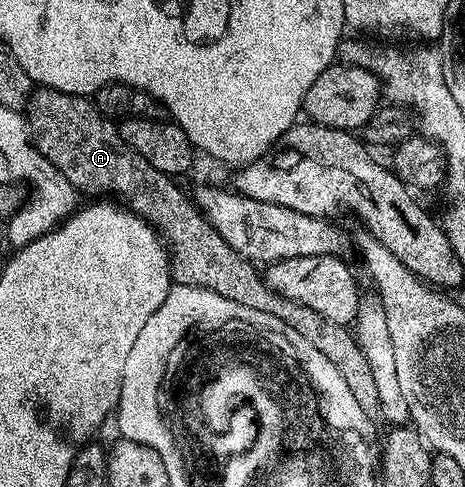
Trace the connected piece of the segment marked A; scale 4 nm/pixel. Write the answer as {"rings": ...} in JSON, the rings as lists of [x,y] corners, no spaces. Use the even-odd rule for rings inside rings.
{"rings":[[[53,86],[39,87],[28,101],[28,127],[30,140],[36,146],[36,150],[40,150],[40,154],[44,154],[44,158],[48,158],[48,162],[52,162],[52,166],[56,166],[56,170],[60,170],[60,174],[64,174],[64,178],[68,178],[68,182],[72,182],[72,186],[78,189],[79,193],[86,195],[87,192],[90,195],[87,197],[90,198],[113,198],[129,212],[135,212],[161,236],[170,258],[170,278],[174,284],[207,288],[220,294],[221,298],[230,299],[233,304],[258,308],[264,314],[274,312],[275,316],[287,322],[287,329],[291,333],[302,333],[302,336],[305,336],[302,343],[308,349],[312,352],[323,351],[330,356],[333,371],[340,373],[350,393],[370,420],[374,422],[381,417],[382,407],[376,378],[373,377],[367,356],[364,355],[351,329],[331,322],[329,318],[324,318],[324,314],[316,314],[316,310],[311,310],[309,306],[304,306],[301,302],[292,302],[292,298],[284,298],[282,294],[276,294],[267,286],[259,269],[251,261],[236,254],[236,250],[232,250],[232,246],[228,246],[228,242],[220,238],[218,231],[212,227],[195,203],[191,199],[189,201],[185,194],[174,185],[177,184],[175,177],[165,176],[160,170],[156,170],[156,166],[152,166],[152,162],[144,162],[140,154],[136,154],[126,145],[124,138],[120,138],[118,133],[118,124],[104,114],[100,114],[93,99],[82,94],[58,92]]]}

